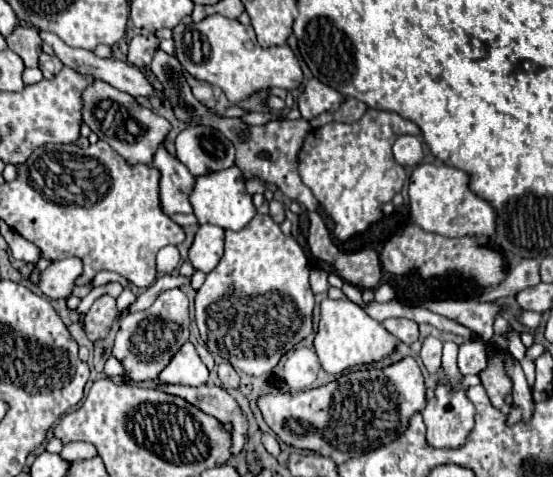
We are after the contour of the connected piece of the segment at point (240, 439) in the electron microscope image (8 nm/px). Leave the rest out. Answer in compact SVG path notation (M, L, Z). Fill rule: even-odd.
M208 383L202 387L162 385L160 389L186 399L188 403L196 405L202 411L208 411L208 415L214 415L220 422L230 423L233 427L231 455L236 456L243 450L248 436L248 421L240 403L224 387Z

